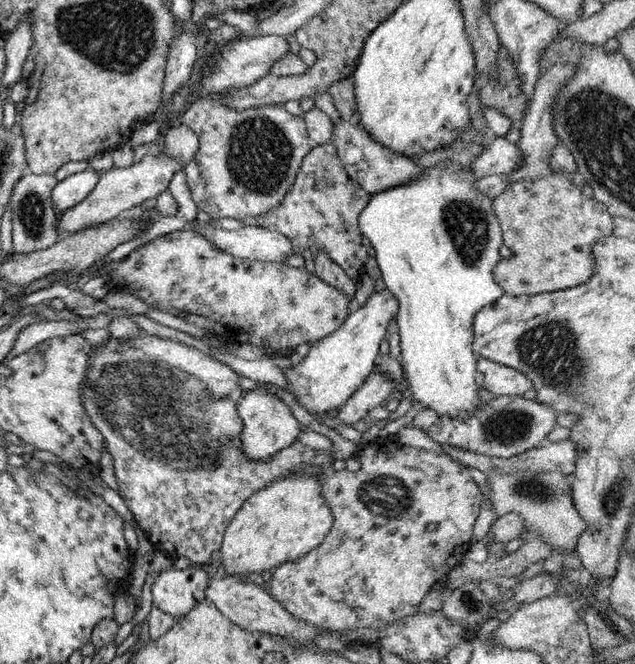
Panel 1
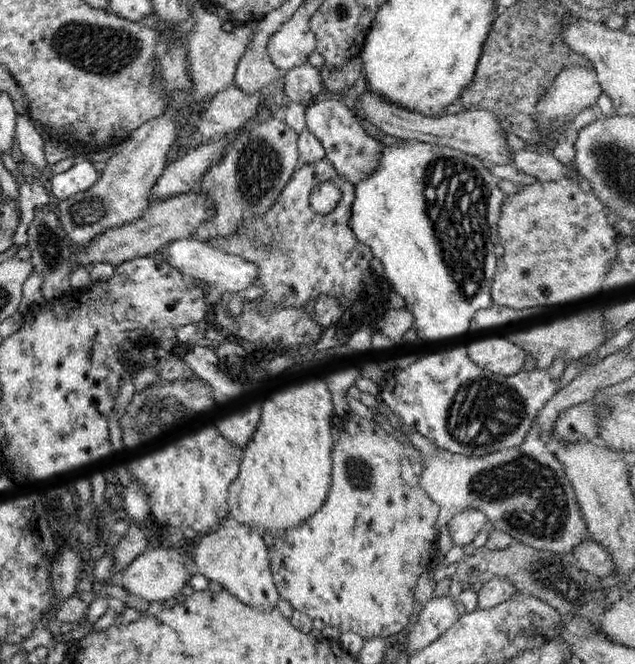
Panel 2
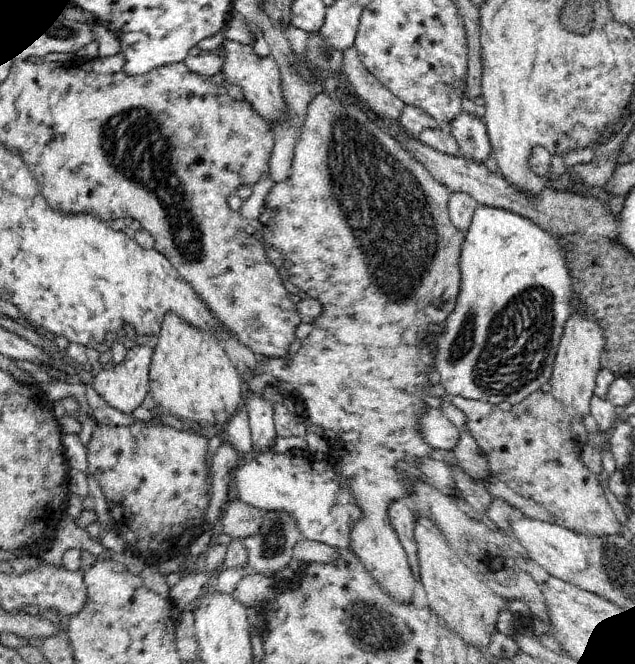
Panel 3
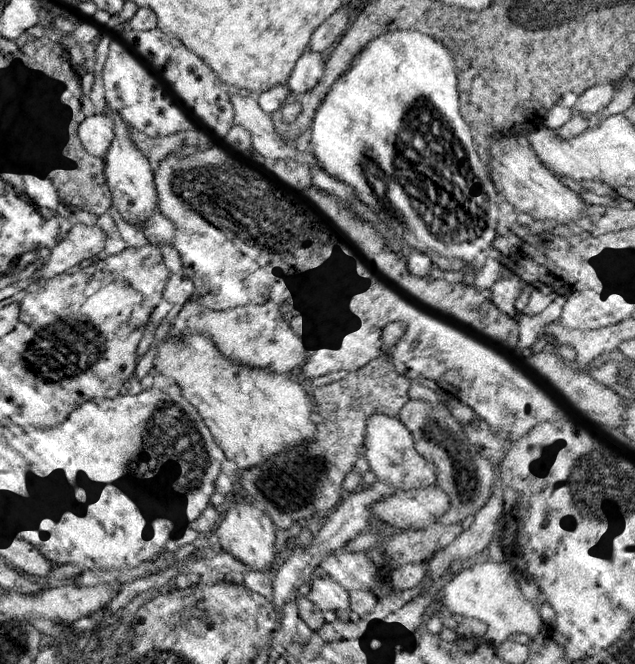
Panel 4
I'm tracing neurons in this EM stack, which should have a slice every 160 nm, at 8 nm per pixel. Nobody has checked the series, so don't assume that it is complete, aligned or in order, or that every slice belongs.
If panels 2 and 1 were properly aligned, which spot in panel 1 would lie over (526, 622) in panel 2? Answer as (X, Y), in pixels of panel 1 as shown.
(541, 630)

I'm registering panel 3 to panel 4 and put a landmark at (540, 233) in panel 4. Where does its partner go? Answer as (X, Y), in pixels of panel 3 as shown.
(542, 435)

